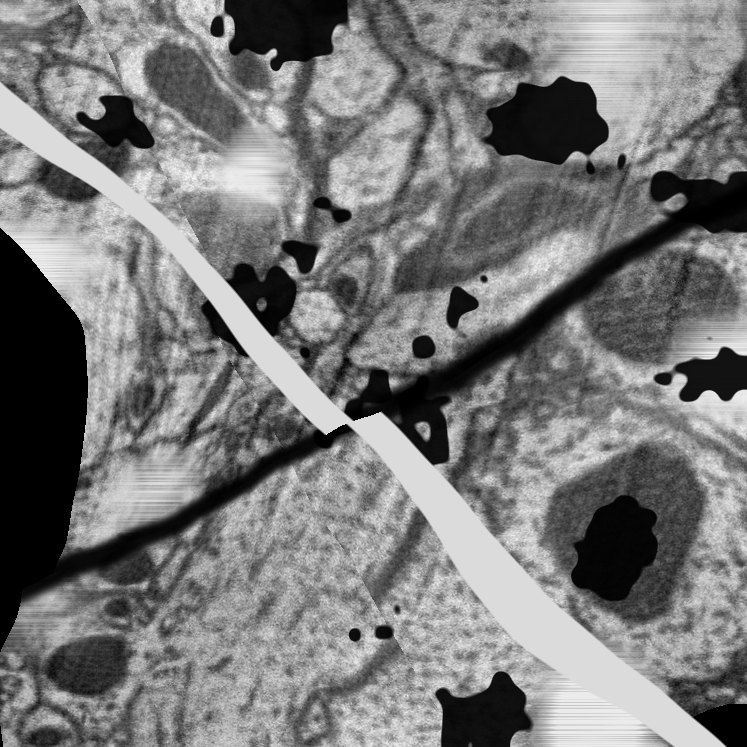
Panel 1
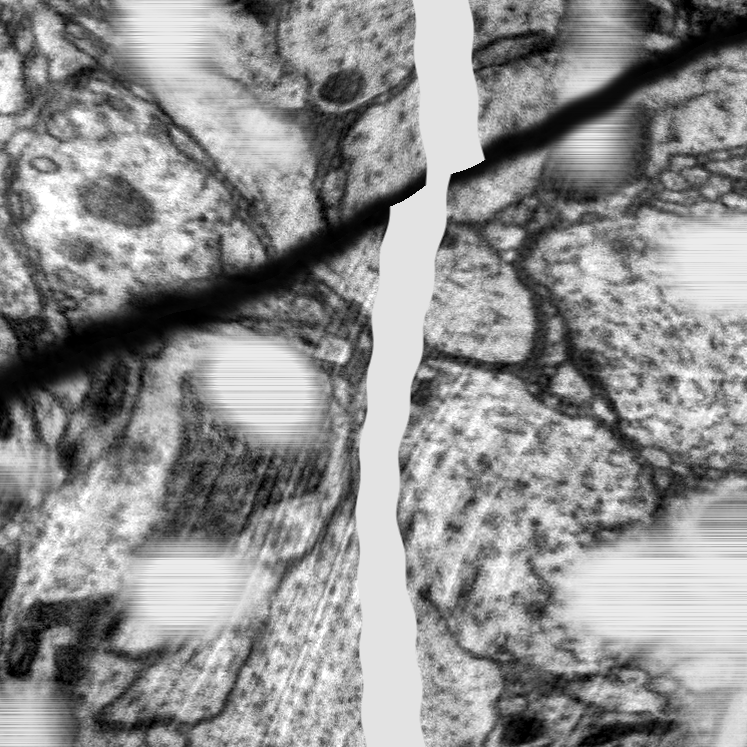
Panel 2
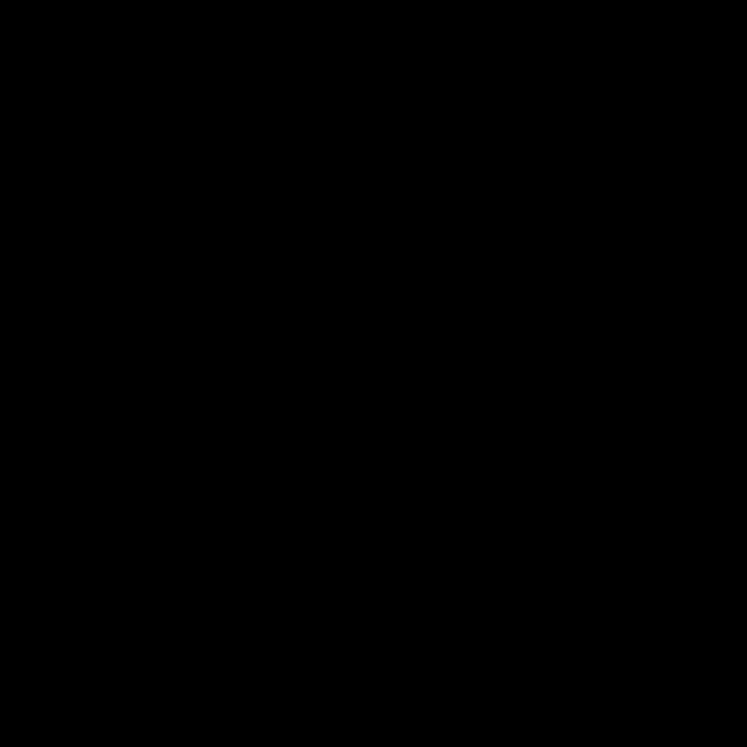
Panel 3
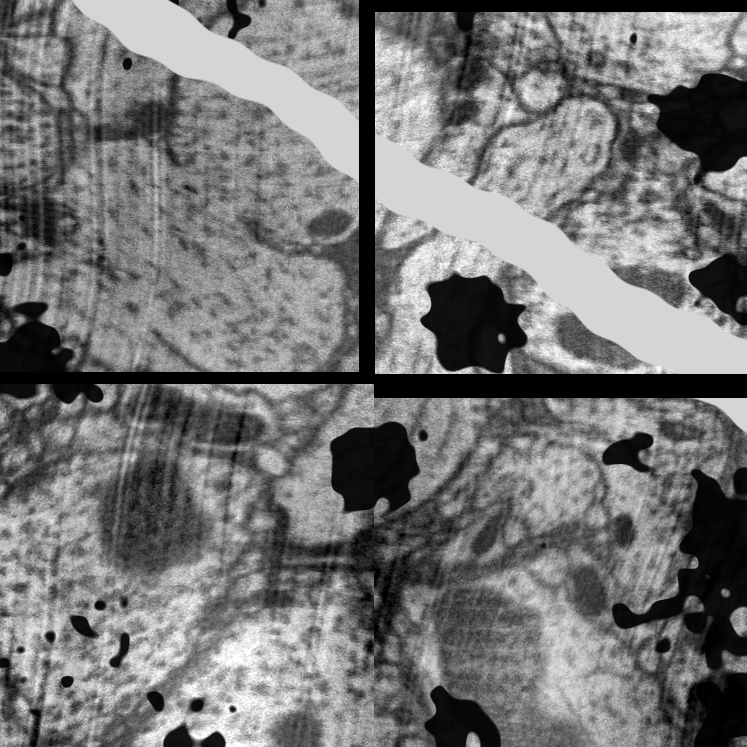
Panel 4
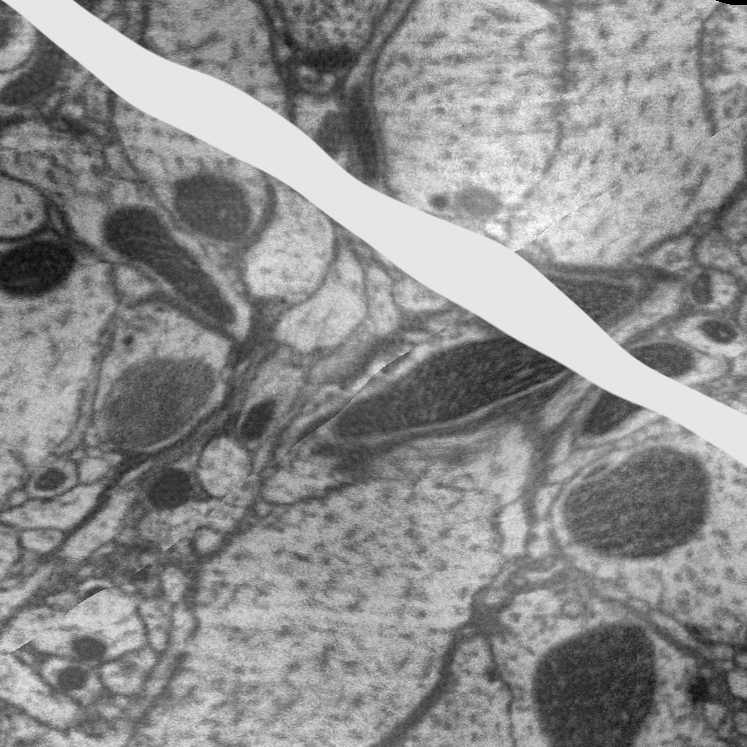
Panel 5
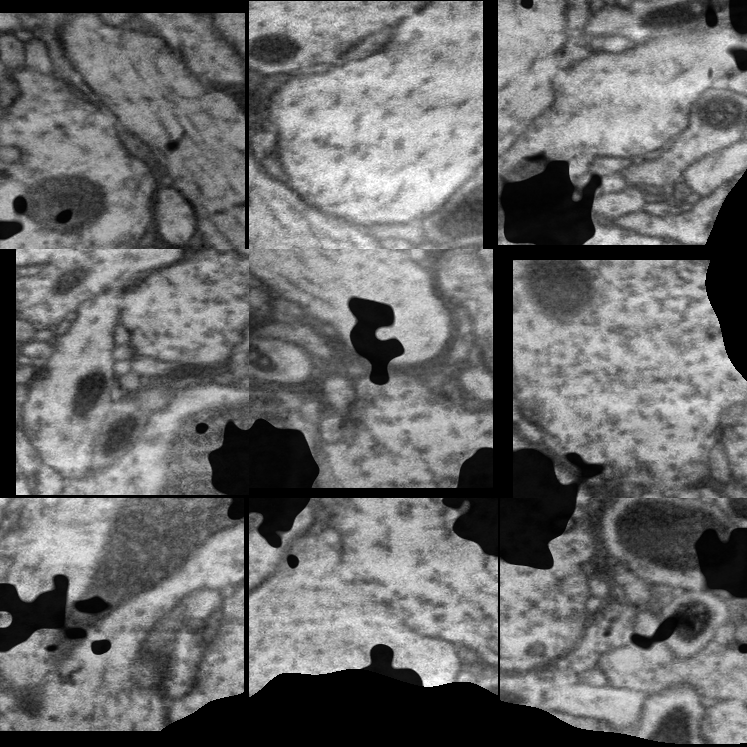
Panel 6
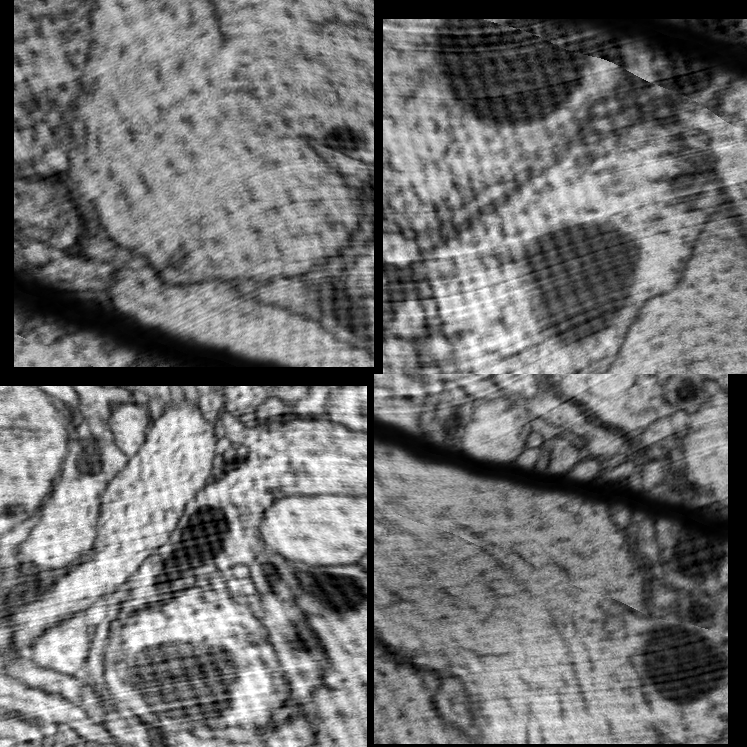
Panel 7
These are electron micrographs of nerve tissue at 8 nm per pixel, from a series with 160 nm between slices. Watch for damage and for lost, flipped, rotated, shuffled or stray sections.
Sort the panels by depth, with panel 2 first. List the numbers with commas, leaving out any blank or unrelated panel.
2, 6, 4, 7, 1, 5

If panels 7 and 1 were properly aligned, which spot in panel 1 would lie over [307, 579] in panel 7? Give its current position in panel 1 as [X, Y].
[113, 160]

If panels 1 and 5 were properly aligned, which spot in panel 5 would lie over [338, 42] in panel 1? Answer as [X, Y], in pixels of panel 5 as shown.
[302, 212]

